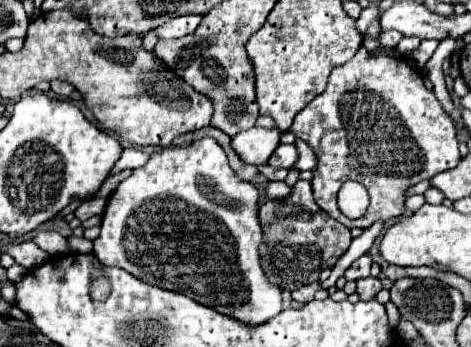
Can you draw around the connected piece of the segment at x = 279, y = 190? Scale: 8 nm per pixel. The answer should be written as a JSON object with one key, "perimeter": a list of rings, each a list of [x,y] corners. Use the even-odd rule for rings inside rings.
{"perimeter":[[[273,181],[267,183],[267,197],[269,199],[283,199],[291,193],[291,187],[285,181]]]}

